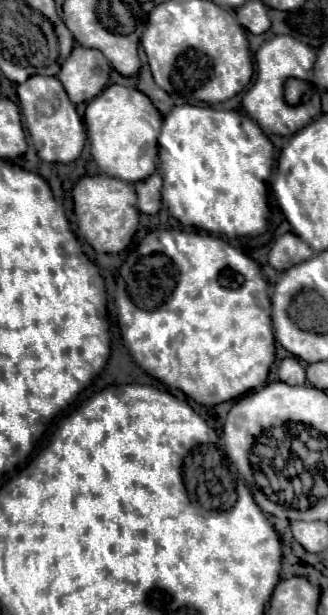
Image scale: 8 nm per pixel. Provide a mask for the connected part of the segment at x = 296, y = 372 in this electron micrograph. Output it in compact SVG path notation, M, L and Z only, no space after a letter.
M284 358L278 374L286 384L306 384L306 370L298 358Z

